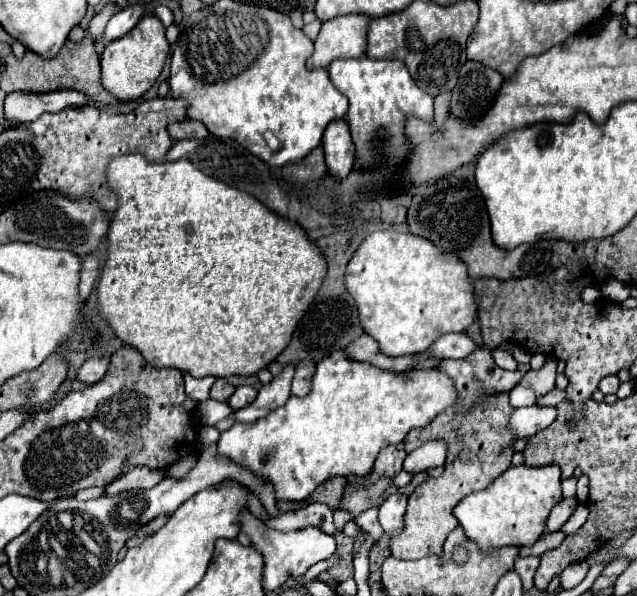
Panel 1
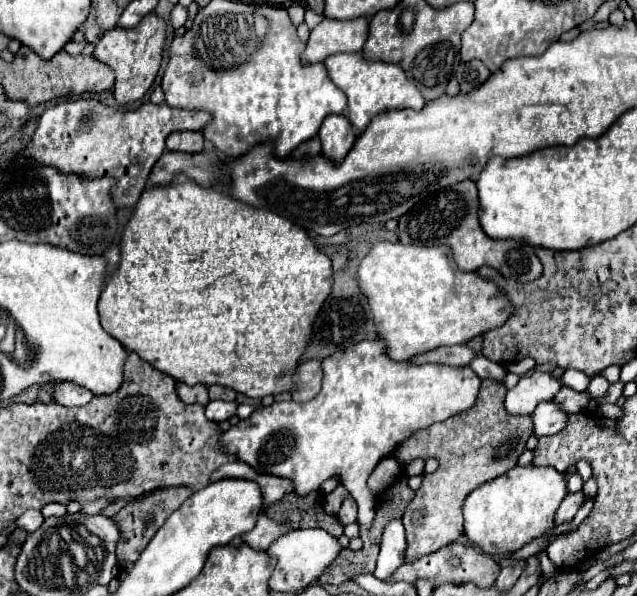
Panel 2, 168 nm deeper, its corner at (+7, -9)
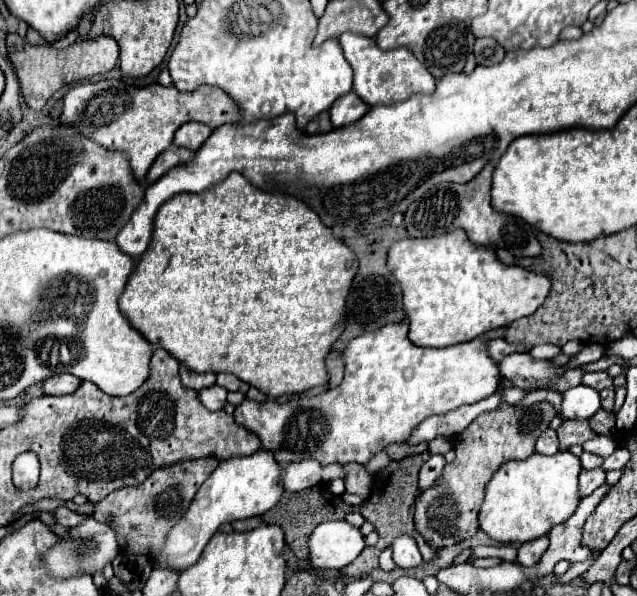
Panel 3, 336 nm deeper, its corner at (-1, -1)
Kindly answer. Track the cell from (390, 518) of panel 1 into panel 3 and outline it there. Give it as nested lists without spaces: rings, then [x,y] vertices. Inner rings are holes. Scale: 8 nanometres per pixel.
[[[398,536],[392,542],[392,556],[396,566],[400,568],[416,568],[422,564],[422,556],[418,552],[416,540],[410,536]]]

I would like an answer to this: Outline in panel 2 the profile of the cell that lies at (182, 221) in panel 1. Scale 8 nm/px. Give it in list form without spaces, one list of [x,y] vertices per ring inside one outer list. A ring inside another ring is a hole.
[[[176,174],[174,180],[166,186],[154,186],[146,188],[122,232],[120,240],[120,264],[118,270],[110,276],[106,282],[100,300],[98,300],[98,312],[102,326],[108,330],[110,336],[114,336],[126,350],[136,352],[142,360],[156,364],[158,370],[164,374],[170,374],[174,380],[184,384],[220,384],[226,388],[232,388],[236,392],[242,392],[250,398],[262,398],[266,394],[278,394],[292,390],[292,372],[296,370],[298,358],[302,356],[306,342],[310,338],[310,330],[314,324],[314,318],[322,306],[322,302],[328,298],[332,288],[332,264],[330,258],[316,250],[308,234],[292,224],[290,220],[264,210],[254,208],[232,198],[230,194],[224,194],[216,188],[202,188],[194,180],[190,180],[186,174]]]

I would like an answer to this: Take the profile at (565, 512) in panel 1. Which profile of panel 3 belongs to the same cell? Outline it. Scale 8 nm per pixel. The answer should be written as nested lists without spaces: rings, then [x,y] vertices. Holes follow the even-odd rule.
[[[592,468],[592,470],[582,470],[580,472],[580,494],[588,496],[592,490],[602,486],[606,482],[606,472],[602,468]]]

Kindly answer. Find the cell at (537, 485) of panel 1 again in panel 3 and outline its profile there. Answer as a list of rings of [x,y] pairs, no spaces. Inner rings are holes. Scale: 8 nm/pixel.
[[[558,450],[552,456],[544,456],[534,452],[526,460],[510,460],[502,464],[502,468],[492,476],[492,480],[486,486],[486,498],[480,508],[480,528],[496,542],[510,544],[510,542],[528,542],[534,538],[540,538],[552,530],[552,526],[562,524],[574,510],[578,508],[580,494],[578,494],[578,474],[582,466],[580,460],[568,452]]]

